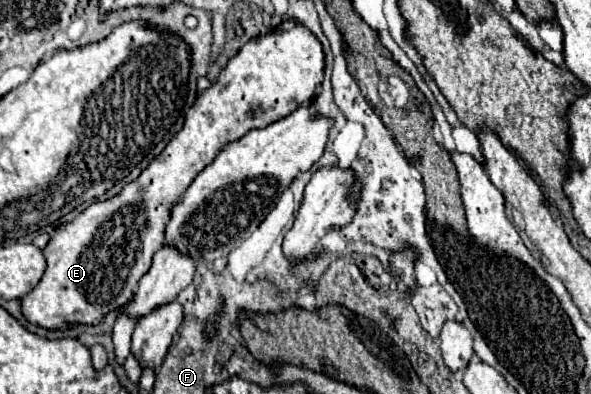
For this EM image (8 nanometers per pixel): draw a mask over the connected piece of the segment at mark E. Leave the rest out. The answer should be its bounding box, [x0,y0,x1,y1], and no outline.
[22,25,324,329]

